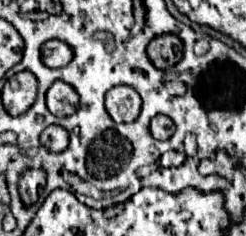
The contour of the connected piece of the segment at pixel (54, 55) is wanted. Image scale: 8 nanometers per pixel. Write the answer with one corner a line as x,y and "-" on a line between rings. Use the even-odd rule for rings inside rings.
50,39
42,45
42,61
46,67
66,67
72,61
74,53
70,45
58,39

